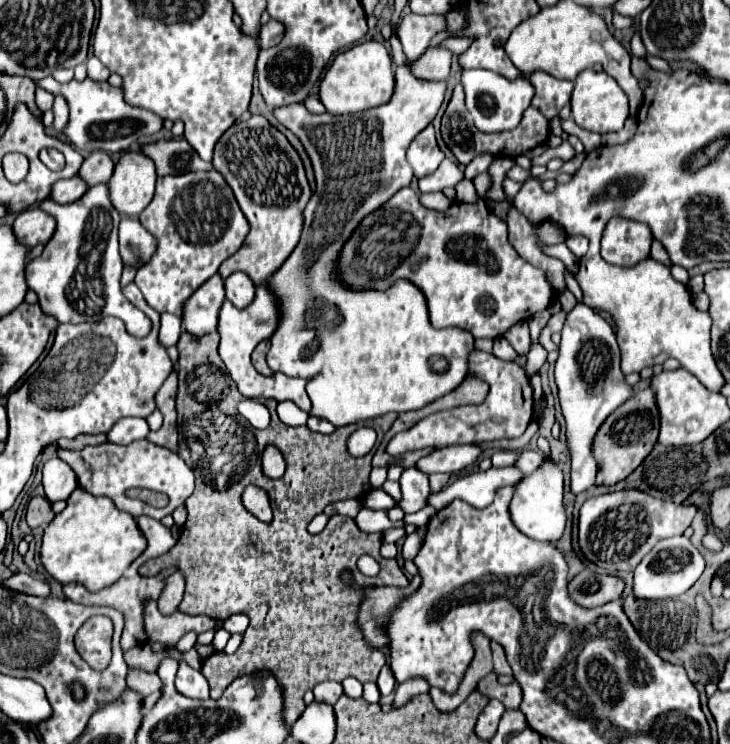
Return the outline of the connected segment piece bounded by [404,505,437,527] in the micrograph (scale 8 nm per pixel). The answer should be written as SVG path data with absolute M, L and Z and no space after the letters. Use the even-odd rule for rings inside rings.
M426 505L424 508L422 508L416 513L406 514L404 516L404 527L409 524L419 524L419 526L427 524L432 518L432 516L436 513L437 511L433 506Z

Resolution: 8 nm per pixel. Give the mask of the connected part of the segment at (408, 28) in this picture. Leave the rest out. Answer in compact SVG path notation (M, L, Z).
M408 14L408 16L404 16L396 28L396 34L402 42L406 58L416 60L420 54L424 54L430 40L444 28L446 28L444 18L438 14L430 14L430 16Z

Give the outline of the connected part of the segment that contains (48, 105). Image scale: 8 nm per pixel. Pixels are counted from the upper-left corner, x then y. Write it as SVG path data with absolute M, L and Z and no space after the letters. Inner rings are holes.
M37 86L35 92L35 101L39 109L42 112L45 112L46 110L50 110L52 108L54 102L54 95Z

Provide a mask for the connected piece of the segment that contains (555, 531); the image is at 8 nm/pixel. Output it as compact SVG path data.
M544 452L544 462L532 474L522 476L522 480L514 486L514 496L512 496L512 502L510 502L510 518L512 518L514 526L522 534L526 534L534 540L556 542L562 536L564 524L566 524L562 494L564 494L562 470L552 462L550 454Z

